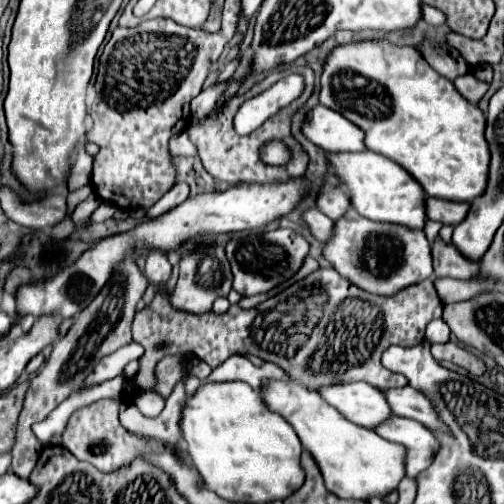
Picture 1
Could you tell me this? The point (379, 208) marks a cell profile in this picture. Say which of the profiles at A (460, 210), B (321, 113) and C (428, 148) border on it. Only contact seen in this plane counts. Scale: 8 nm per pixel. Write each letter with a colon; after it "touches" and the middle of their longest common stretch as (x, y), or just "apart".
A: touches (425, 207)
B: touches (345, 151)
C: touches (399, 166)

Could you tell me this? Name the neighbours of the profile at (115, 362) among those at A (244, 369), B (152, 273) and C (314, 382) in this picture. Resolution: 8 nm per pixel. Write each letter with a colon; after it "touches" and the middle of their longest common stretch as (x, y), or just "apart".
A: apart
B: apart
C: touches (141, 346)

